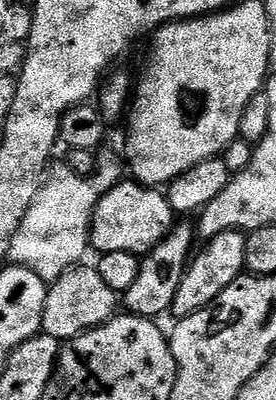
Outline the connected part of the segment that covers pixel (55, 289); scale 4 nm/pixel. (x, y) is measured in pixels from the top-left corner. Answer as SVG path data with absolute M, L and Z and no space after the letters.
M87 266L71 268L48 286L42 334L60 341L70 341L116 318L121 307L120 296L113 289L109 289L109 285L105 285L98 269Z

